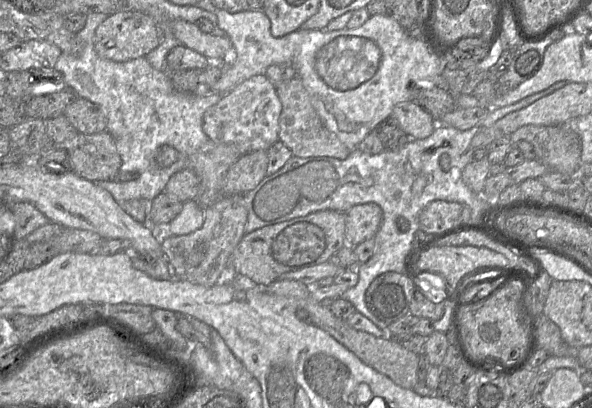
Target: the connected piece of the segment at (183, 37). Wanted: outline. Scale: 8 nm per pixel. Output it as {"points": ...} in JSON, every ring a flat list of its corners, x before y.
{"points":[[172,20,169,23,180,44,204,55,211,63,222,68,222,63,232,65,236,60,236,50,227,35,204,33,194,23,185,20]]}

